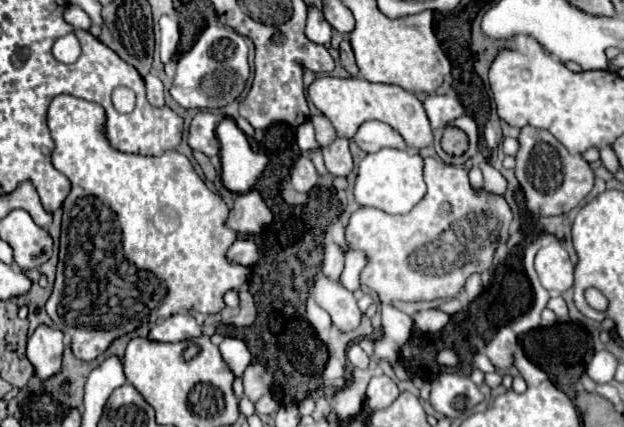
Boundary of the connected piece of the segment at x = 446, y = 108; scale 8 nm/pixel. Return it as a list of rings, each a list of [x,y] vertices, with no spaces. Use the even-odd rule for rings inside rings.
[[[429,94],[427,100],[423,102],[423,106],[425,106],[425,112],[429,116],[433,130],[451,124],[455,118],[459,118],[465,112],[465,108],[461,106],[461,102],[455,96]]]

